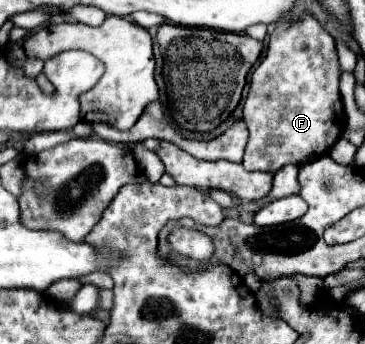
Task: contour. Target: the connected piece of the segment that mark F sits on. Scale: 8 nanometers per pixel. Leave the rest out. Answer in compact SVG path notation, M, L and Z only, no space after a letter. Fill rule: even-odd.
M303 16L295 22L277 22L275 30L269 36L267 54L251 76L251 86L243 108L243 120L249 128L243 166L247 170L263 170L275 174L285 164L303 166L329 154L333 144L347 128L347 116L339 94L339 76L341 68L335 40L313 16Z

